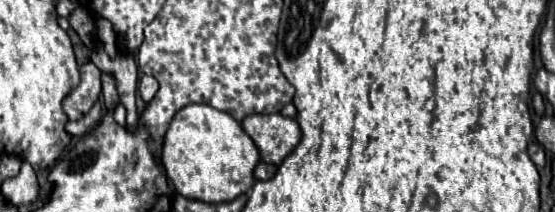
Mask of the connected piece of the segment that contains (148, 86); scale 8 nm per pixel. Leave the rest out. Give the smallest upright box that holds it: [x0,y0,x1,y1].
[139,75,159,103]

